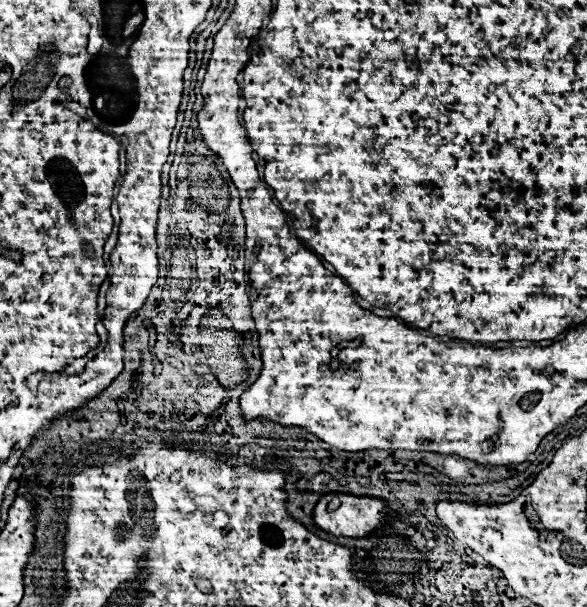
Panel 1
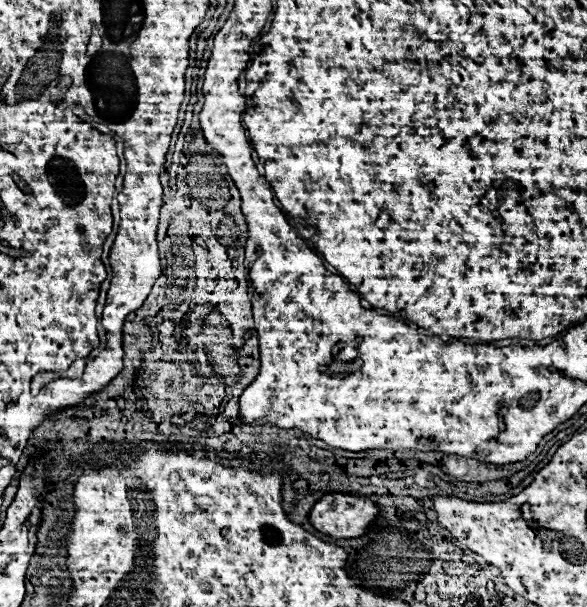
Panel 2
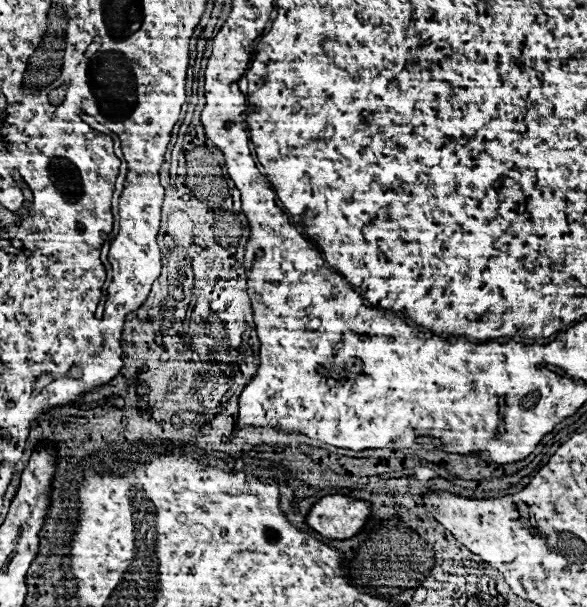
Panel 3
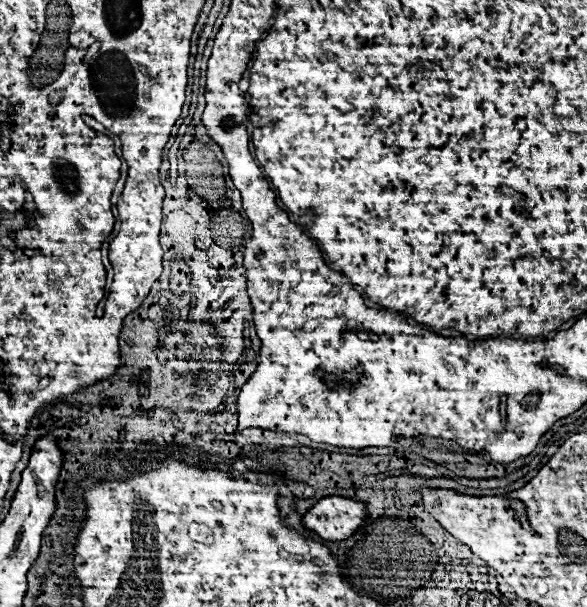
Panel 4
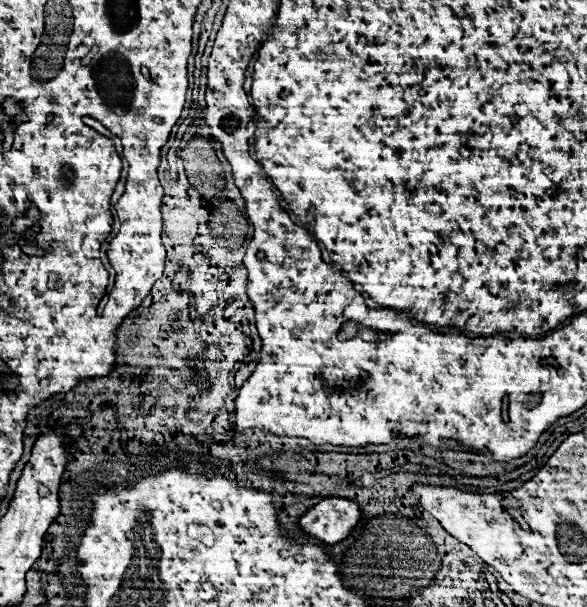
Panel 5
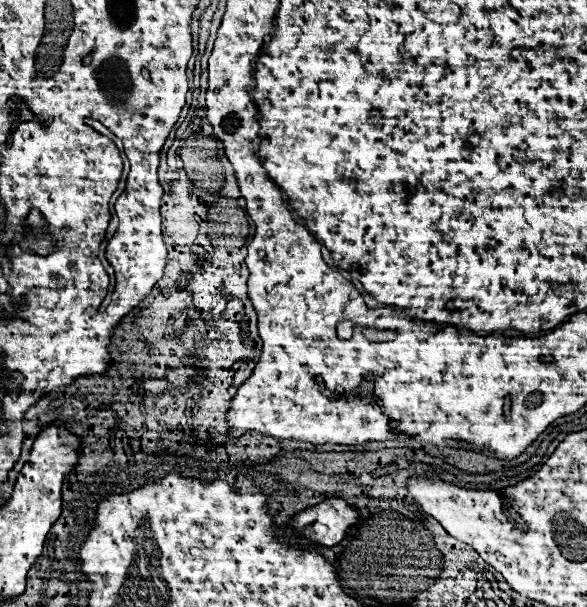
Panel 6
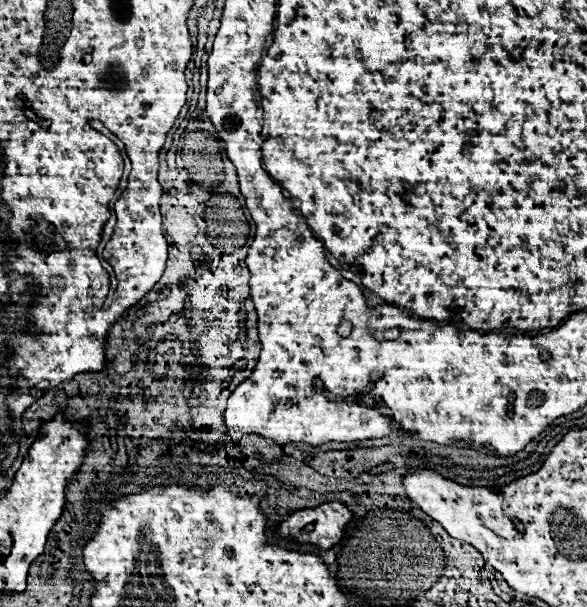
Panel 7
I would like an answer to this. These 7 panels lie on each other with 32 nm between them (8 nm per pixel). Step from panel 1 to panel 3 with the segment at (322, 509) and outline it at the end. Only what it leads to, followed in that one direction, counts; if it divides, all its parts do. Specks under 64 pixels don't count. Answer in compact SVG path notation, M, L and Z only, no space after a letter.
M324 496L306 516L306 524L330 540L356 536L370 518L370 504L350 496Z

